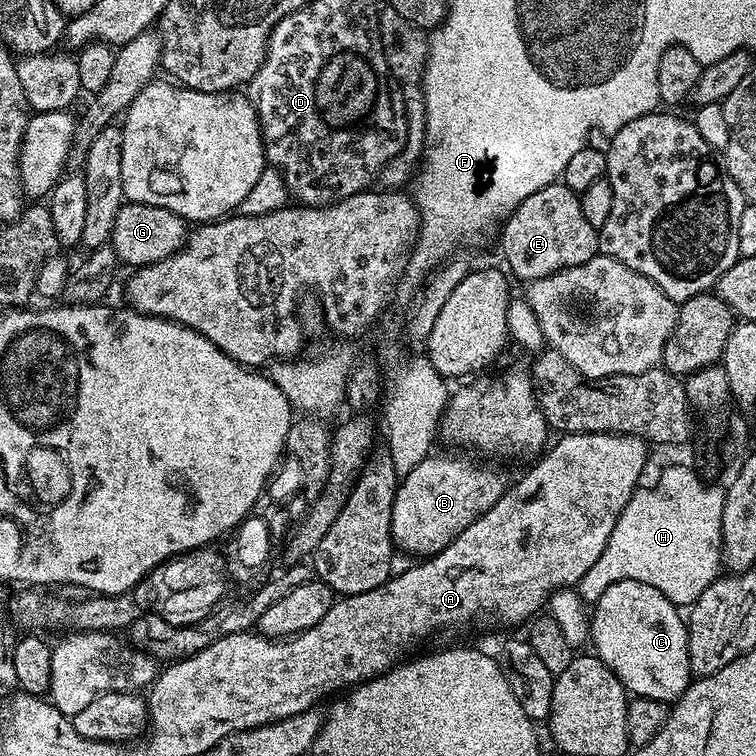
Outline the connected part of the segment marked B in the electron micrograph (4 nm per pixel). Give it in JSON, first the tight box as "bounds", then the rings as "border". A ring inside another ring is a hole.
{"bounds":[392,454,510,558],"border":[[[429,454],[425,460],[418,462],[418,466],[414,466],[414,470],[410,470],[410,474],[402,477],[396,485],[392,507],[392,543],[399,551],[401,548],[402,551],[416,556],[412,558],[437,556],[439,552],[446,550],[446,546],[450,546],[450,542],[454,542],[454,538],[458,538],[458,534],[466,530],[466,526],[482,518],[482,514],[486,514],[486,510],[490,510],[490,506],[494,506],[494,502],[502,498],[510,484],[510,480],[498,469],[491,468],[488,464],[472,465],[464,456],[436,455]]]}

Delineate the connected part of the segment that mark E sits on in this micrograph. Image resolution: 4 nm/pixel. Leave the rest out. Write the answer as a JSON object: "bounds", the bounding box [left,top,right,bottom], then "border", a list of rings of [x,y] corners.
{"bounds":[499,182,600,282],"border":[[[563,182],[542,186],[538,194],[530,194],[503,221],[499,232],[507,271],[523,282],[541,280],[570,266],[582,266],[582,262],[590,262],[598,255],[600,247],[598,230],[586,222],[578,193]]]}

